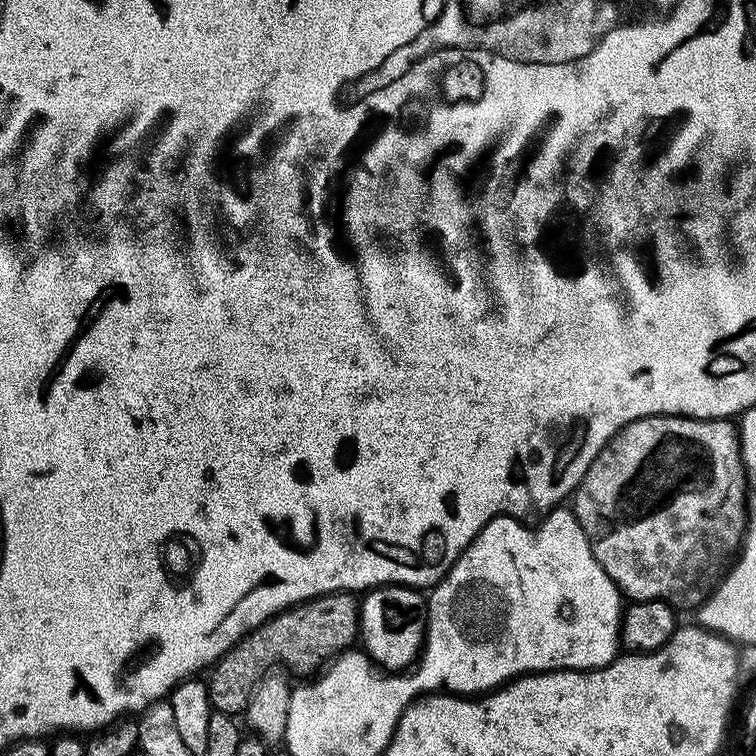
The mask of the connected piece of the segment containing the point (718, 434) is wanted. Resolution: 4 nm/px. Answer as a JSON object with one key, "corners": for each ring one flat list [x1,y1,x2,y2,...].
{"corners":[[647,416,641,420,630,422,606,445,590,462,586,474,574,493,574,511,586,538,590,542,590,550,594,558,598,558,598,566,610,574,610,578,629,601,647,602,649,600,665,600,673,609,699,609,700,605,716,591,716,587,724,579,734,557,744,543,744,533,748,523,749,485,746,483,744,463,740,457,740,437,738,428,731,419,695,420,689,416]]}

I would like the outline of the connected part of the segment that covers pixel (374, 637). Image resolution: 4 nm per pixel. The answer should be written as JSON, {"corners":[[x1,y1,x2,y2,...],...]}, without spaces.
{"corners":[[381,586,363,593,360,600,359,643,369,660,392,674,400,674,415,665,426,639,428,614,426,600,415,588]]}

